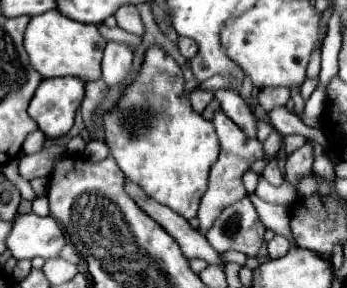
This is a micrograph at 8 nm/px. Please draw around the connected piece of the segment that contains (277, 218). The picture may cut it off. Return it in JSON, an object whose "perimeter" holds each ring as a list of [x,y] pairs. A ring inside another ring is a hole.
{"perimeter":[[[251,195],[251,201],[257,209],[260,221],[267,229],[287,237],[289,241],[293,239],[293,235],[289,231],[289,211],[287,211],[287,207],[273,207],[273,205],[261,201],[257,195]]]}

